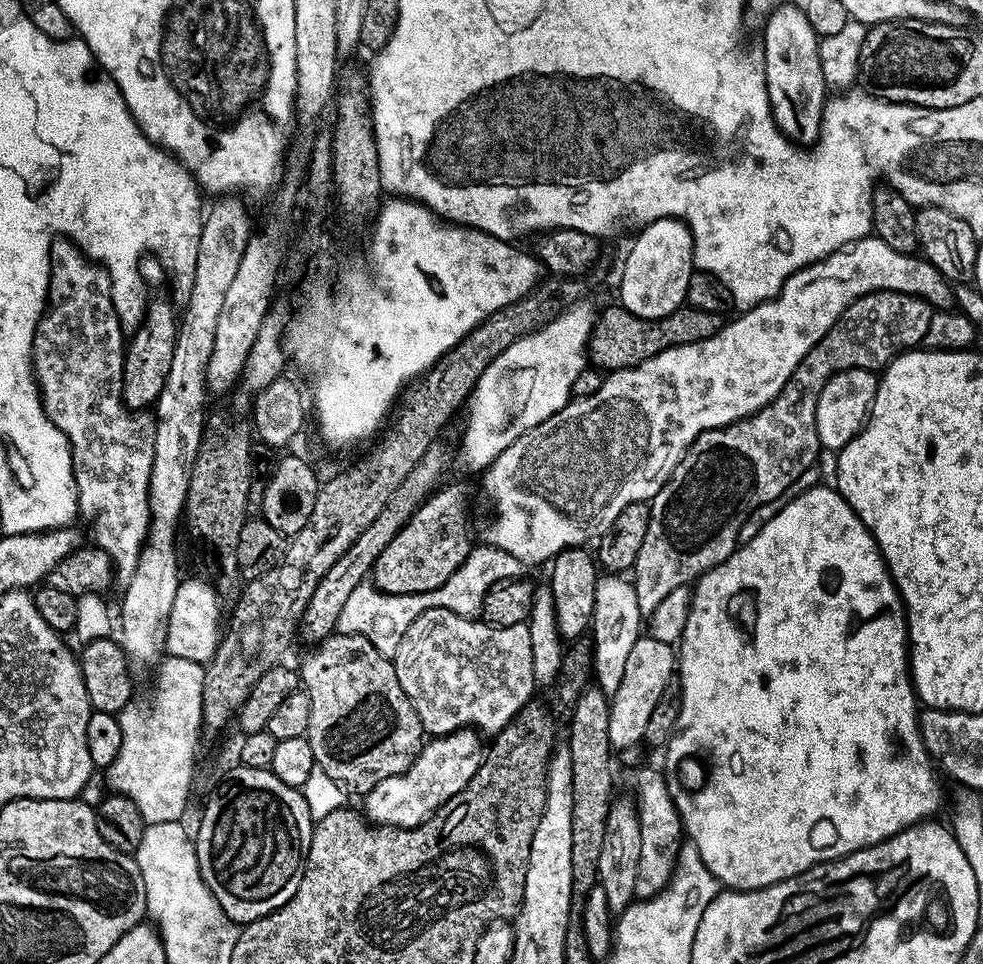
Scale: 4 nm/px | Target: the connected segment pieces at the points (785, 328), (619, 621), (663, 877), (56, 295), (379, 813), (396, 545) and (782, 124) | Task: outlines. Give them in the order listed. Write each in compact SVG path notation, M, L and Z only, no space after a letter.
M875 234L866 235L855 244L850 244L841 251L832 252L825 260L819 260L802 270L791 273L784 282L784 289L777 294L776 300L765 299L764 303L755 305L740 314L737 320L732 320L729 324L727 321L718 330L718 334L714 334L714 338L694 342L690 346L662 350L662 354L658 354L638 366L620 368L616 372L607 373L601 389L597 393L569 400L565 408L558 410L558 414L546 418L546 422L534 426L529 432L522 434L522 438L510 442L510 446L506 446L506 450L502 450L502 454L498 454L498 458L494 458L491 466L484 469L482 473L484 492L488 495L493 510L496 511L496 517L493 518L492 525L488 528L487 543L498 550L506 550L506 554L514 554L514 558L518 558L521 565L528 566L528 564L540 564L543 560L544 563L551 561L552 557L559 554L564 548L588 546L599 541L600 537L606 534L606 530L610 530L610 526L614 526L614 518L618 518L618 514L622 514L622 510L626 510L626 506L651 502L656 497L658 490L662 490L664 483L672 477L672 471L678 466L678 462L686 454L686 450L703 432L709 432L715 428L725 428L728 424L736 423L737 420L746 420L758 410L765 408L780 393L782 386L786 386L790 374L794 374L794 370L802 362L802 358L806 358L806 354L810 354L812 347L832 330L840 315L855 300L873 294L884 294L880 292L901 292L904 295L901 297L919 298L923 303L931 304L936 310L948 310L954 304L953 285L930 261L916 254L894 250L894 246L882 242L882 238Z
M603 573L597 577L594 614L590 629L593 643L592 670L594 676L598 678L596 679L597 686L609 698L622 684L630 652L634 648L634 642L639 640L642 634L640 623L643 623L643 620L644 618L638 610L637 592L629 579L617 573Z
M644 768L637 774L634 800L638 805L642 830L642 858L634 890L640 900L648 900L651 896L663 892L665 886L672 881L672 872L676 869L676 855L680 852L686 833L684 825L680 823L678 810L674 806L674 798L670 798L670 790L657 769L655 772L652 768Z
M57 238L52 241L52 277L48 283L48 305L44 317L36 327L34 342L32 343L32 371L34 379L40 385L40 398L44 401L44 409L49 418L58 426L61 437L68 441L72 447L72 469L74 470L74 482L76 483L76 503L81 517L92 523L92 540L95 547L100 548L112 560L114 576L117 581L126 582L134 574L138 566L140 552L144 548L144 540L148 537L148 522L152 519L150 506L148 505L148 487L150 486L150 470L154 462L154 440L156 438L155 417L148 412L139 413L138 420L131 420L129 409L124 406L122 398L122 386L124 385L124 349L126 347L126 333L120 324L116 313L116 307L112 301L112 283L108 277L108 271L97 264L95 260L89 260L84 251L73 244L67 238Z
M460 729L429 739L418 758L402 774L383 779L363 797L365 817L379 827L413 828L426 821L442 805L460 793L480 769L482 750L475 729Z
M447 484L432 492L378 555L370 573L371 583L378 590L386 594L433 592L466 562L474 547L472 536L468 533L468 512L464 509L468 492L460 484Z
M781 3L766 20L764 28L764 77L768 105L782 135L797 146L811 146L820 138L820 124L826 107L826 85L820 61L821 37L806 18L803 7Z

